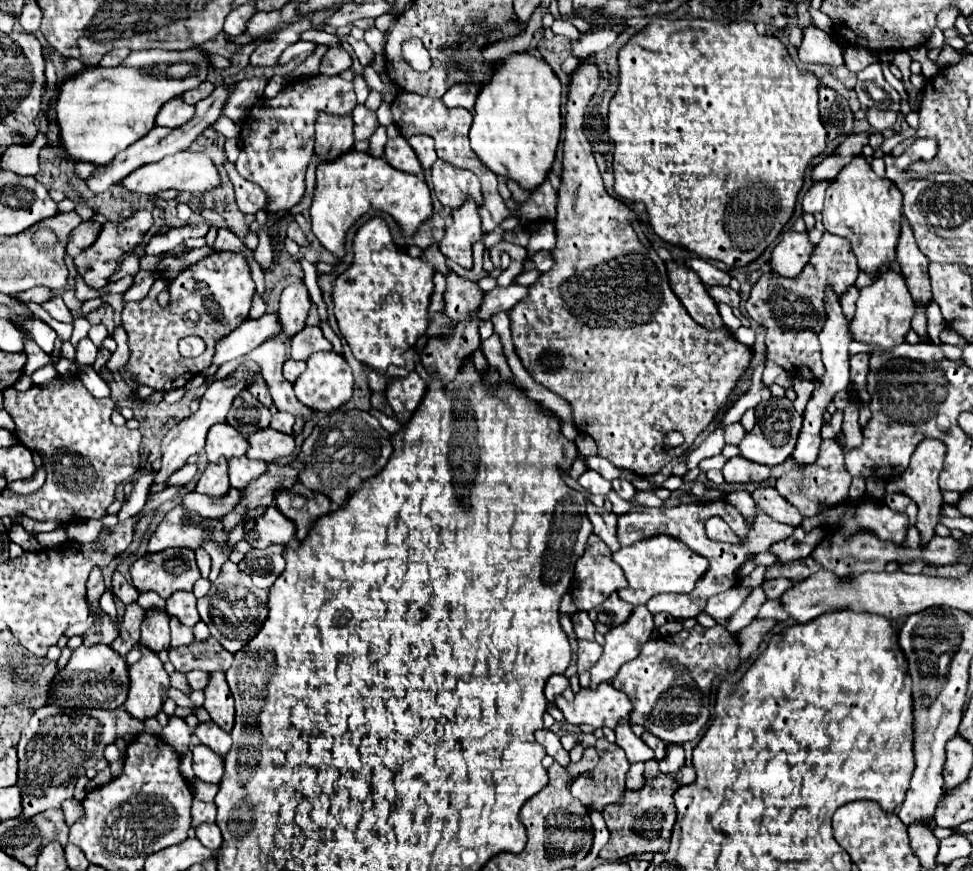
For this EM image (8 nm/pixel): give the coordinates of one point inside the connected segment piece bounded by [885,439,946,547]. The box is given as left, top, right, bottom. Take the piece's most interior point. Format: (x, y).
(920, 481)

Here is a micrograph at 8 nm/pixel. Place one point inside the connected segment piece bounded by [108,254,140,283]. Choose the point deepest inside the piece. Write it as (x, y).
(131, 265)

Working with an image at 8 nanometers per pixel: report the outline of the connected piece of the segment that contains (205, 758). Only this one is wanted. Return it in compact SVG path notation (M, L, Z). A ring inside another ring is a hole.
M198 745L192 749L194 759L192 759L192 769L196 773L196 777L204 783L220 783L222 775L224 775L224 761L220 755L212 753L208 747Z

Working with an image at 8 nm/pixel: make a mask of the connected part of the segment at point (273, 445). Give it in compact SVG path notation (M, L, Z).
M270 427L252 433L248 437L248 443L250 443L250 449L248 449L246 457L248 459L262 459L266 463L272 463L274 459L290 455L294 451L294 447L296 447L292 435L278 433L274 429L270 429Z

